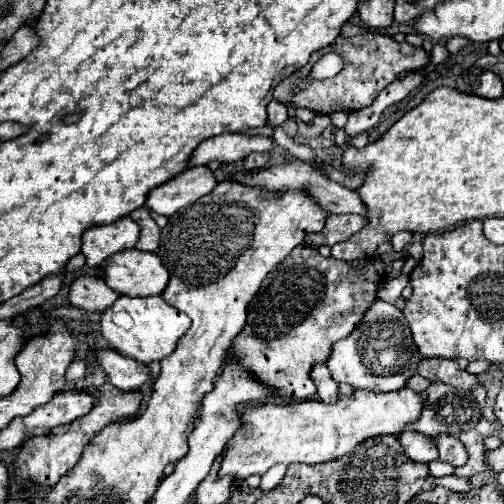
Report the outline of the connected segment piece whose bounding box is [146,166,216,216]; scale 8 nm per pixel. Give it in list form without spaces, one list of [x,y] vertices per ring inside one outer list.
[[[192,166],[176,178],[150,190],[146,206],[162,216],[172,216],[176,210],[200,200],[216,186],[214,174],[206,166]]]

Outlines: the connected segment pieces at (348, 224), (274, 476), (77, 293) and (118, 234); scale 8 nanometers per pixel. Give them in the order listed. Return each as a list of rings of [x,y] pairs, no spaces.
[[[330,214],[328,220],[326,220],[326,226],[322,228],[322,232],[318,234],[308,234],[306,236],[306,244],[308,246],[322,246],[322,244],[328,244],[328,246],[334,246],[338,242],[344,242],[348,240],[354,232],[362,230],[366,226],[366,218],[364,216],[358,216],[358,214]]]
[[[282,464],[274,466],[272,470],[268,470],[268,472],[262,476],[260,490],[264,490],[264,492],[266,492],[266,490],[272,490],[272,488],[276,488],[276,484],[280,484],[280,482],[282,482],[284,474],[286,474],[286,466],[282,466]]]
[[[80,276],[70,284],[72,306],[88,312],[104,312],[104,308],[110,308],[118,296],[120,294],[108,288],[98,276]]]
[[[130,216],[108,226],[88,228],[82,236],[82,254],[86,256],[86,266],[100,268],[110,256],[134,248],[138,236],[140,228]]]

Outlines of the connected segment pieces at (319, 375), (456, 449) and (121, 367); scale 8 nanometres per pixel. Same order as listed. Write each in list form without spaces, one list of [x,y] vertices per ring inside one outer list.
[[[316,364],[316,366],[312,368],[312,380],[314,380],[316,388],[318,388],[316,394],[318,394],[318,398],[320,398],[322,402],[330,404],[330,402],[338,400],[338,384],[332,380],[326,364]]]
[[[450,434],[438,436],[436,444],[438,444],[438,450],[440,450],[440,460],[442,462],[450,462],[452,466],[464,466],[466,464],[468,452],[456,436],[450,436]]]
[[[100,350],[96,354],[96,360],[106,372],[108,380],[120,390],[140,390],[142,384],[150,380],[150,372],[146,364],[120,356],[114,350]]]

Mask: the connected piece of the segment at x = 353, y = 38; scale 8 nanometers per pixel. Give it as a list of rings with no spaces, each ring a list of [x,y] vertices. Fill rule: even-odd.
[[[346,22],[338,40],[332,46],[322,48],[320,52],[316,52],[310,62],[300,68],[298,72],[294,72],[292,76],[284,78],[278,88],[274,90],[274,100],[282,102],[282,104],[292,104],[294,108],[308,108],[316,114],[332,114],[332,112],[324,112],[324,110],[342,110],[342,112],[352,112],[352,110],[360,110],[366,108],[374,102],[374,98],[390,84],[394,82],[400,72],[404,70],[422,70],[428,64],[428,54],[422,48],[416,48],[408,42],[396,42],[392,36],[386,34],[378,34],[372,30],[364,30],[362,26],[356,26],[352,22]],[[328,52],[336,52],[338,56],[342,56],[344,60],[344,68],[328,80],[310,80],[304,84],[302,90],[298,88],[298,80],[300,78],[308,78],[312,66]]]

